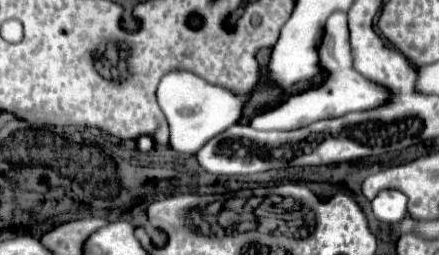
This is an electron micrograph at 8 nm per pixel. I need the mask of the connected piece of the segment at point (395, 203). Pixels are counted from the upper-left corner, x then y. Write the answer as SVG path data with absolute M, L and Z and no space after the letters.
M382 190L372 200L372 210L380 222L396 224L406 218L406 214L408 214L406 204L408 204L408 198L400 190Z

